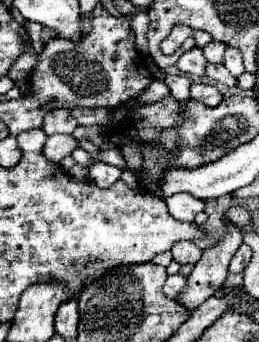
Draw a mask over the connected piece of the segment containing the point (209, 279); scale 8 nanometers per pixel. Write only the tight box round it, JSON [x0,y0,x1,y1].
[177,225,241,311]

